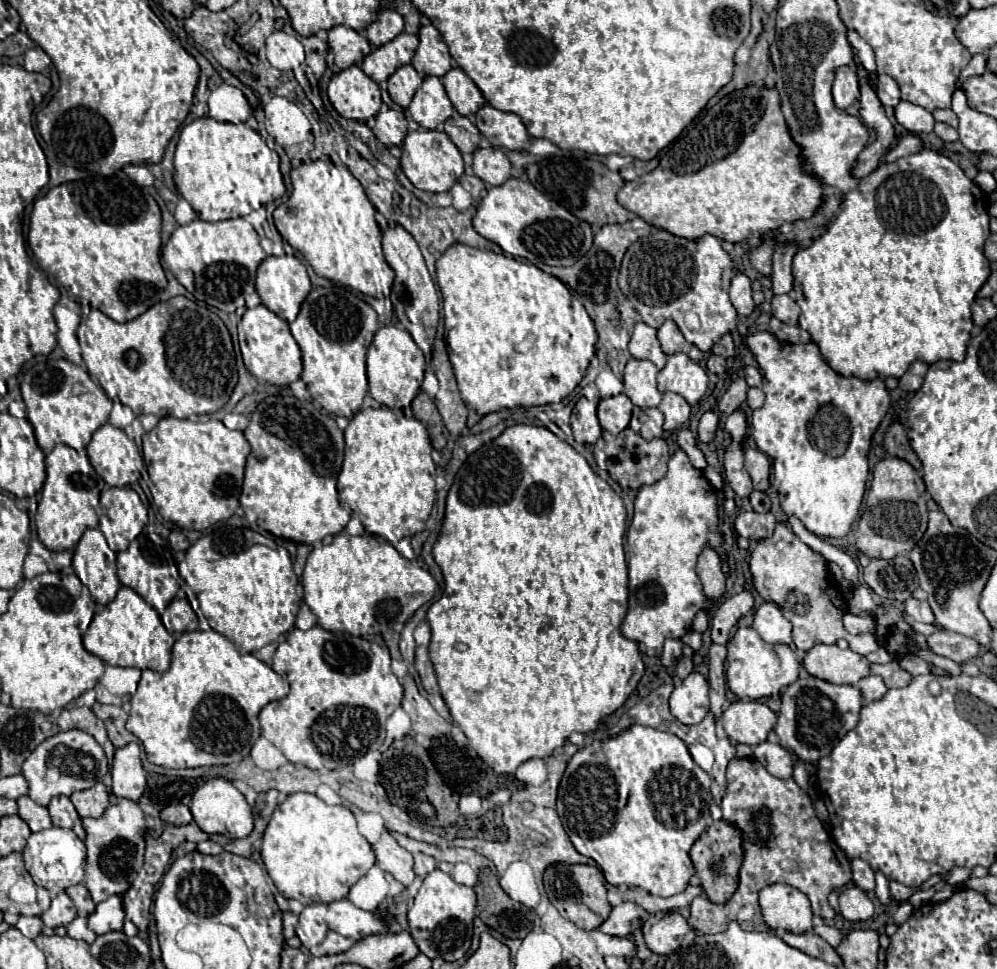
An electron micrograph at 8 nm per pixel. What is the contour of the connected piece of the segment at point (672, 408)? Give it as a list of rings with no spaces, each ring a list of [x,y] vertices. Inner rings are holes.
[[[665,392],[663,400],[661,400],[661,404],[657,408],[665,416],[663,430],[667,430],[667,432],[679,430],[689,420],[689,412],[691,412],[687,400],[683,396],[675,394],[675,392]]]

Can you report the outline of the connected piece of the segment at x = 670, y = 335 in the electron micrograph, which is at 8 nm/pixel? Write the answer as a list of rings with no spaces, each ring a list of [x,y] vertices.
[[[667,320],[659,330],[657,330],[657,336],[659,336],[659,342],[661,342],[661,348],[665,354],[675,354],[675,352],[683,352],[687,354],[691,360],[699,362],[703,358],[707,358],[707,354],[703,354],[699,348],[695,348],[695,344],[687,342],[683,338],[683,334],[679,332],[677,324],[673,320]]]

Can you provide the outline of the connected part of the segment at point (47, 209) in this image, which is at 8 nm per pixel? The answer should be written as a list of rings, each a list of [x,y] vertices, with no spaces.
[[[123,172],[109,178],[95,174],[83,180],[59,184],[43,198],[37,198],[31,212],[27,242],[37,264],[81,305],[83,316],[97,309],[115,322],[129,322],[155,306],[159,302],[159,292],[167,286],[165,272],[159,264],[161,210],[151,194],[135,186],[135,182],[131,182]]]

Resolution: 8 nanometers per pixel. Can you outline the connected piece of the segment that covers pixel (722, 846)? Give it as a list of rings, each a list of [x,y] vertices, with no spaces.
[[[725,820],[713,822],[707,828],[707,832],[693,844],[691,860],[695,864],[697,876],[701,878],[701,888],[713,904],[725,904],[733,896],[733,892],[739,884],[741,852],[743,852],[743,848],[741,848],[739,832],[735,832],[735,828],[731,828],[731,824],[727,824]]]

